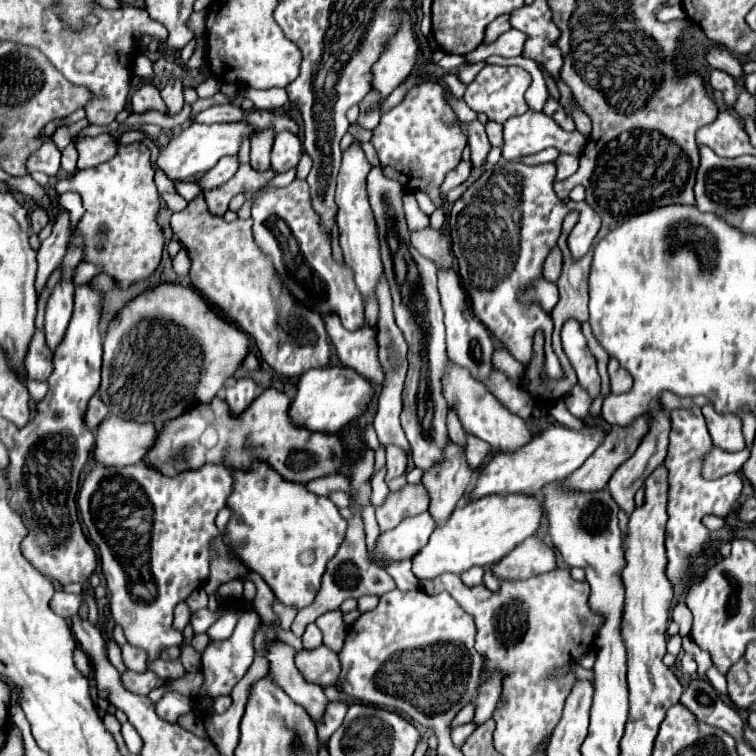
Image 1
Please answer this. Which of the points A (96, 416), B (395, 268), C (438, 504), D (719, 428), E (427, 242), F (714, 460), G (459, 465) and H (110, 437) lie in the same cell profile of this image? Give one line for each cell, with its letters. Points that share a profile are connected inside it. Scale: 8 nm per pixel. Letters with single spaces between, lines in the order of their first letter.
A
B
C G
D
E
F
H

